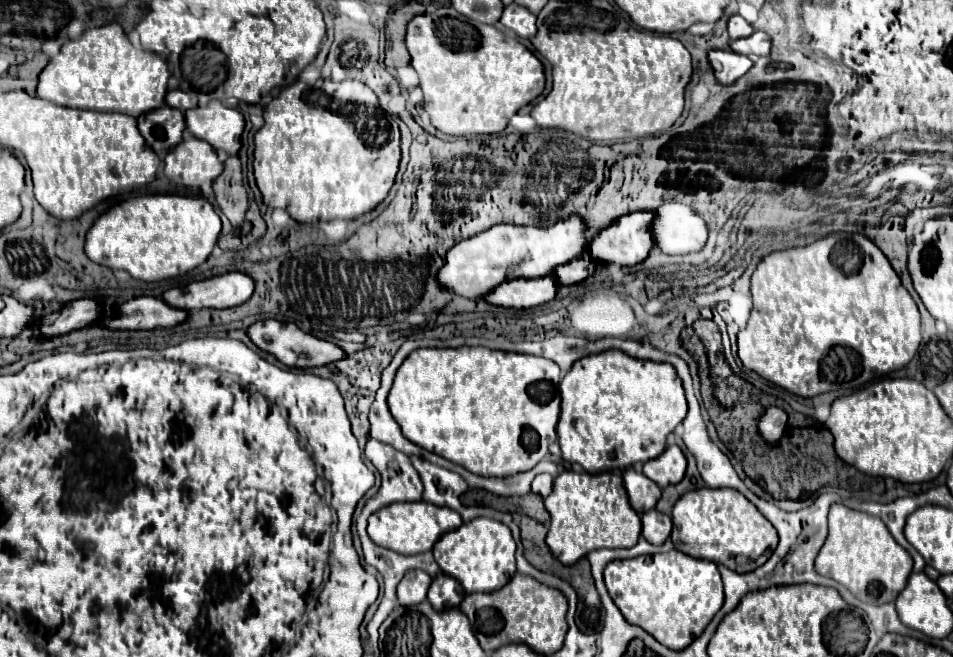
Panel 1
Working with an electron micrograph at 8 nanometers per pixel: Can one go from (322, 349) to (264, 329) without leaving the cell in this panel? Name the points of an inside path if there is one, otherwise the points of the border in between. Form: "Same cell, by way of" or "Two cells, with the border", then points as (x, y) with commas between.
Same cell, by way of (272, 331)

